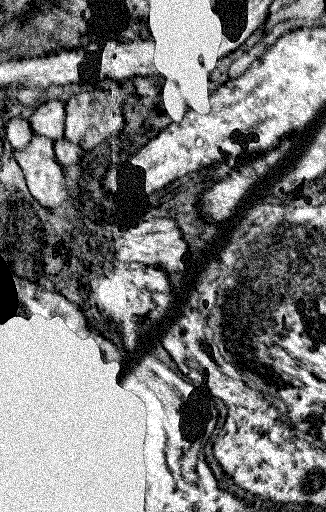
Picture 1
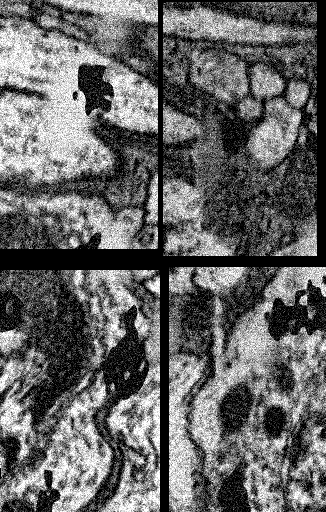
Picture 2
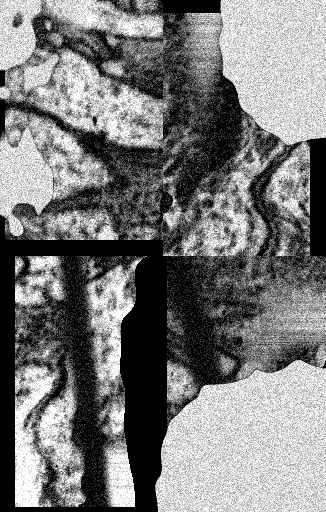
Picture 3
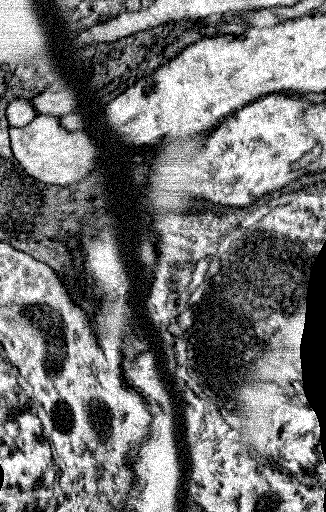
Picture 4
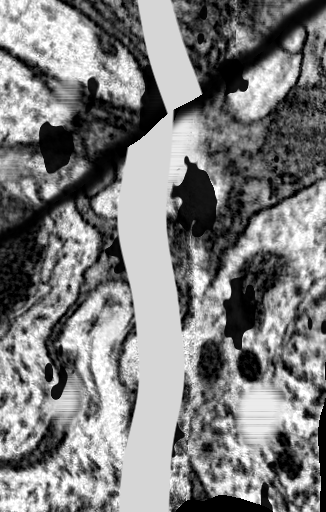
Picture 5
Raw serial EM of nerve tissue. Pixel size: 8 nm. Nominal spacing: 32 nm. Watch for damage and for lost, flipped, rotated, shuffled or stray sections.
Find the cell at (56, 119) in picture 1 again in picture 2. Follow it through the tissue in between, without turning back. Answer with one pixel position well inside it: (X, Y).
(266, 84)

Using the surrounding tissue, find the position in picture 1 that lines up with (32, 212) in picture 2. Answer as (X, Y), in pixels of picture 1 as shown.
(269, 220)

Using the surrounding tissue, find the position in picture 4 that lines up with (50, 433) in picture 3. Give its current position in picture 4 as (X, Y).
(133, 422)

